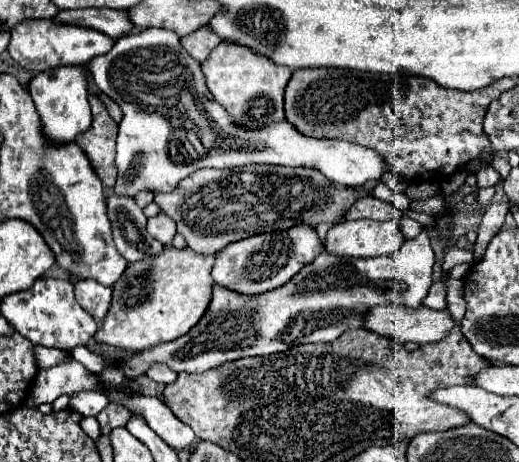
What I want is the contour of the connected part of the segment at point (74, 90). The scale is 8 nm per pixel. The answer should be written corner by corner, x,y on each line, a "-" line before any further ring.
58,67
58,69
48,69
44,73
38,73
30,81
28,91
32,95
32,101
36,105
42,123
42,135
46,137
48,143
60,143
60,145
70,143
78,133
90,127
92,113
88,105
84,67

